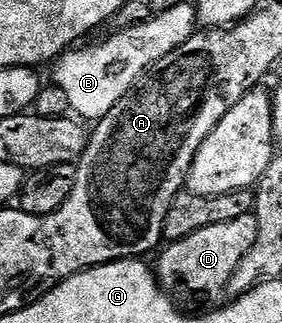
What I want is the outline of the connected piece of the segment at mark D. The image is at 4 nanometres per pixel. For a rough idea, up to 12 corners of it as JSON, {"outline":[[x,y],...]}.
{"outline":[[253,214],[172,240],[153,268],[179,306],[222,297]]}

